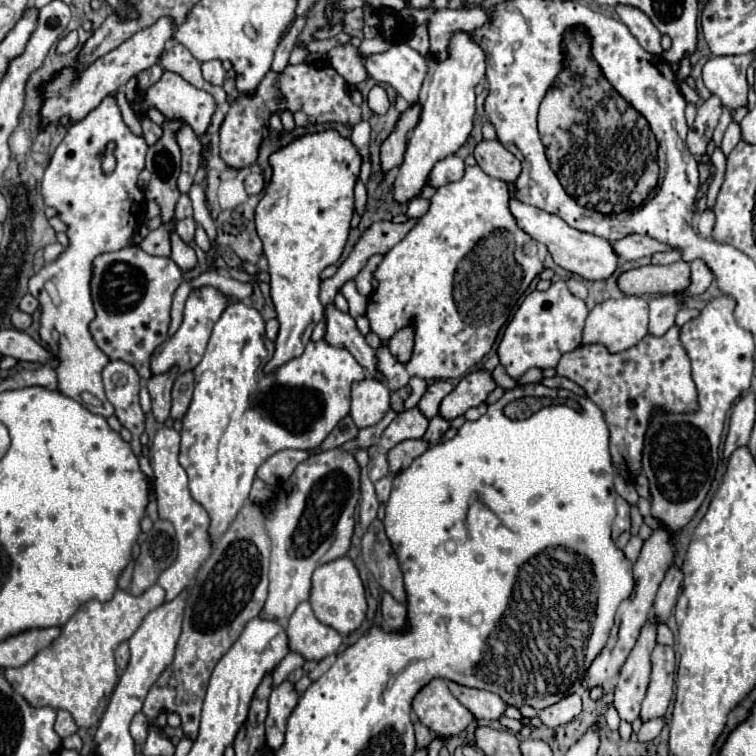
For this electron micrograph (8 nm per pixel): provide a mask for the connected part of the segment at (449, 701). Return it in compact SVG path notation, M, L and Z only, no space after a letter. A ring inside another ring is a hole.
M432 679L412 705L420 723L440 737L460 735L472 721L472 713L450 693L444 679Z

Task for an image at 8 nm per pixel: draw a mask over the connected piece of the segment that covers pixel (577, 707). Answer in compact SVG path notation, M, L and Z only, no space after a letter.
M568 695L564 697L560 703L554 703L552 707L546 707L542 711L538 711L538 717L542 719L544 725L548 727L558 727L558 725L564 725L568 721L572 721L578 713L582 711L582 701L580 701L580 695Z

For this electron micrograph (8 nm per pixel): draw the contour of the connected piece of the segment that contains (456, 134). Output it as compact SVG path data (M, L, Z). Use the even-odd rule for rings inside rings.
M456 31L448 43L448 57L444 61L434 61L426 85L426 97L422 97L422 115L420 123L408 137L408 149L404 163L398 167L394 181L394 197L398 203L406 203L416 197L426 185L428 173L434 163L456 153L468 139L476 115L476 95L474 87L484 77L486 53L474 41L470 31Z

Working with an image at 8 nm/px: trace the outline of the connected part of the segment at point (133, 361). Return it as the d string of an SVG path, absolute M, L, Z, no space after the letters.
M138 245L98 255L92 261L92 301L96 317L90 323L92 339L108 355L130 363L142 379L150 379L150 355L168 337L170 305L182 273L168 257L144 253Z

